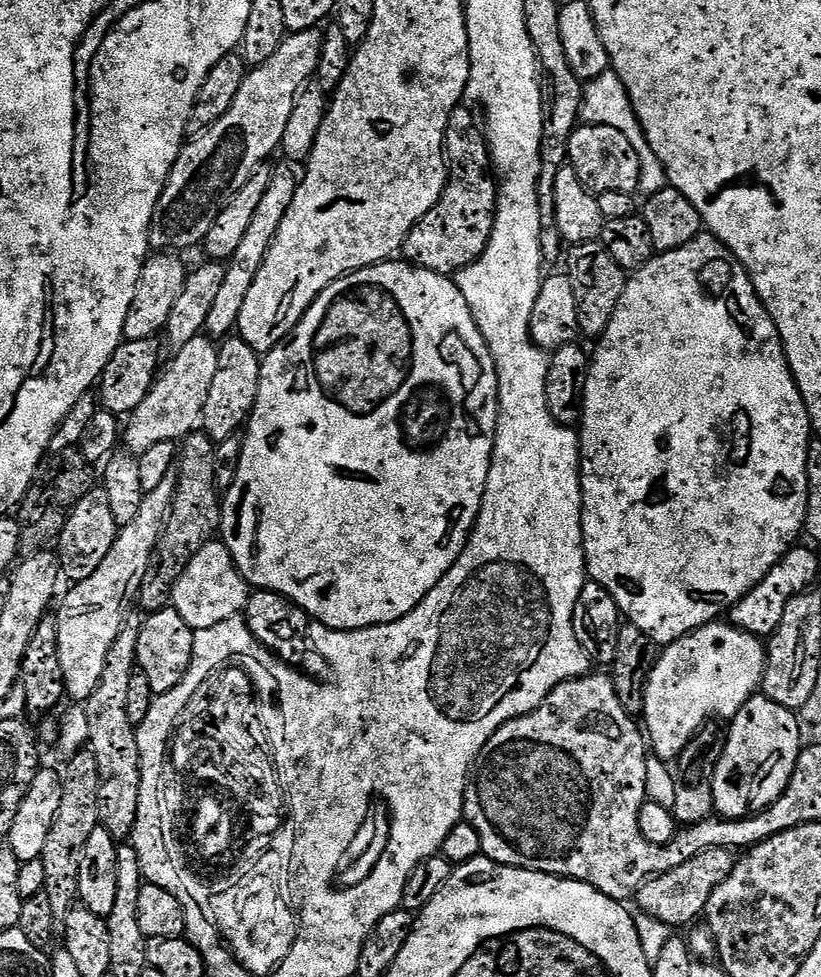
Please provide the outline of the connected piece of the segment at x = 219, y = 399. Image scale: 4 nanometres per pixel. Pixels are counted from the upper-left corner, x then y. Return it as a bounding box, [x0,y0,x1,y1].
[202,338,261,442]

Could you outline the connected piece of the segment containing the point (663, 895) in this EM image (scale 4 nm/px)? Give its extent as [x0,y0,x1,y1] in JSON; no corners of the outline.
[634,848,737,930]

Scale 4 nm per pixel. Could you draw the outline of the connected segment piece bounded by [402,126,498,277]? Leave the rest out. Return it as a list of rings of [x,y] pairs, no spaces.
[[[449,127],[444,133],[444,155],[448,171],[447,183],[438,202],[408,231],[402,256],[407,263],[415,264],[417,268],[451,277],[461,268],[472,264],[484,252],[492,232],[498,184],[490,171],[490,157],[482,143],[479,127]]]

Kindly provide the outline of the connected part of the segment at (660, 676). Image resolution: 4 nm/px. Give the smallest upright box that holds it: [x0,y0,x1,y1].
[642,623,766,761]

